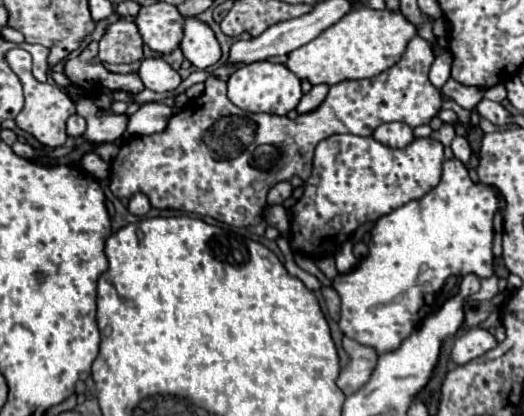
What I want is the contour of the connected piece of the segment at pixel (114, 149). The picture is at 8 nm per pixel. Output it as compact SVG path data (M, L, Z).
M99 144L99 146L95 146L93 148L93 152L103 160L103 162L111 162L115 156L117 156L117 152L119 152L119 146L117 144Z

